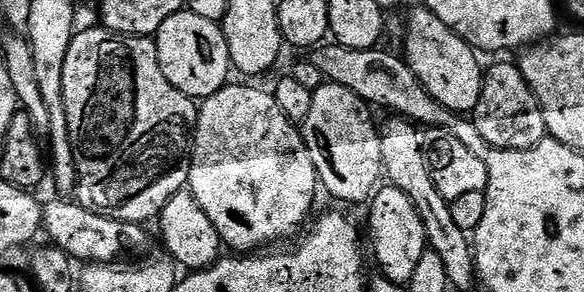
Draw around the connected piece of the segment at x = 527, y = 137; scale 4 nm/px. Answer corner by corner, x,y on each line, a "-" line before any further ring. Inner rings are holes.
515,63
495,65
492,69
488,68
484,72
481,95
477,99
473,110
473,120
481,139
485,139
485,143
489,143
493,149
532,149
538,141
548,136
539,100
533,95
531,88
527,86
522,71

